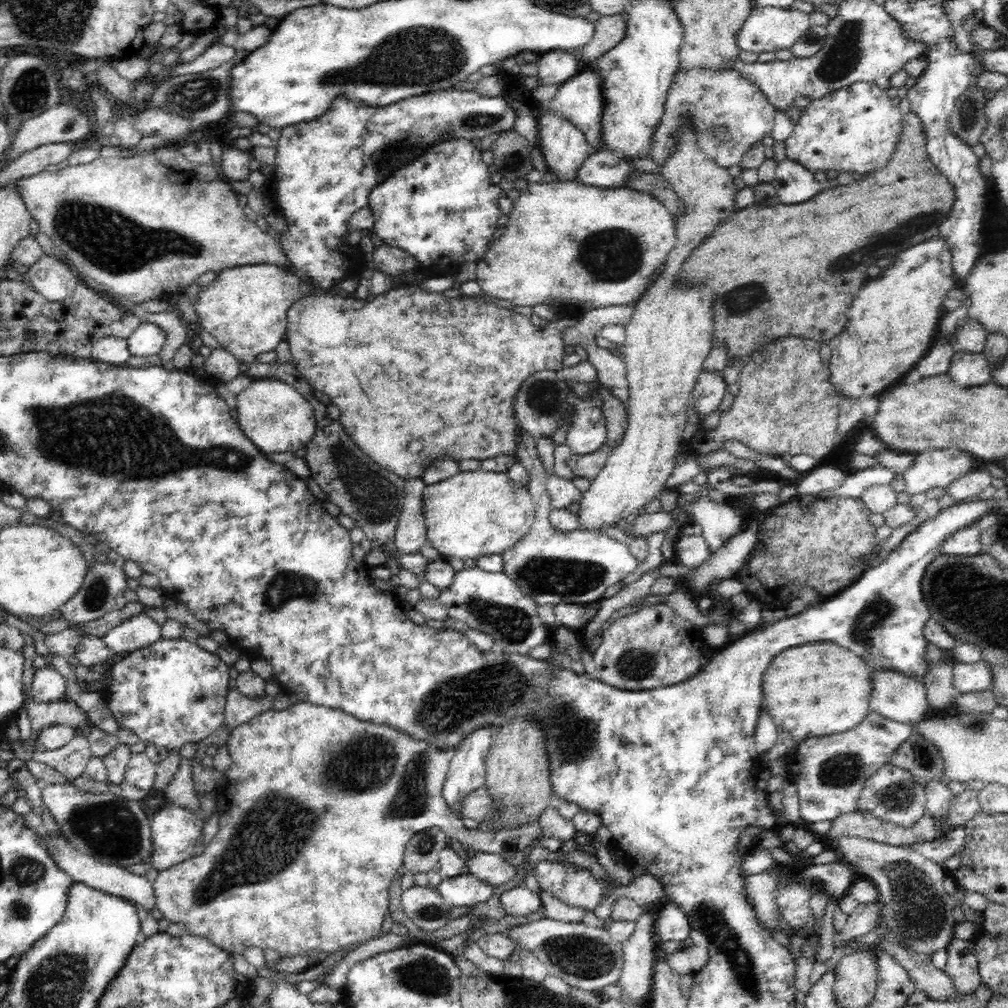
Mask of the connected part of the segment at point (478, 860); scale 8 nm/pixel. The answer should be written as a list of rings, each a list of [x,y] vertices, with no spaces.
[[[476,852],[465,862],[468,874],[496,888],[508,883],[518,874],[516,865],[506,862],[500,854]]]

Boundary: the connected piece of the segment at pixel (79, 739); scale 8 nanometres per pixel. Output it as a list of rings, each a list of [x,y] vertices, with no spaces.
[[[75,734],[71,742],[59,750],[37,752],[24,746],[26,751],[30,751],[30,756],[34,761],[42,762],[56,771],[60,772],[69,783],[78,776],[85,773],[86,766],[92,757],[87,736]]]

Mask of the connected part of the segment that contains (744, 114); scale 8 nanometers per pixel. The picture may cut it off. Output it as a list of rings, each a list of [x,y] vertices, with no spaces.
[[[692,68],[692,70],[679,70],[674,76],[674,82],[668,90],[666,102],[664,104],[664,114],[652,138],[650,146],[650,158],[658,163],[658,166],[665,164],[671,152],[678,149],[677,130],[679,126],[688,121],[696,133],[696,143],[698,148],[722,168],[730,168],[734,164],[739,164],[742,157],[763,138],[772,132],[776,109],[764,96],[764,93],[754,83],[746,80],[737,70],[712,70],[710,68]]]

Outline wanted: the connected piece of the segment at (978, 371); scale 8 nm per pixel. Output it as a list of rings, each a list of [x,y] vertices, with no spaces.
[[[960,350],[951,356],[948,375],[956,385],[964,387],[980,386],[990,382],[992,378],[991,364],[984,353],[969,353]]]

